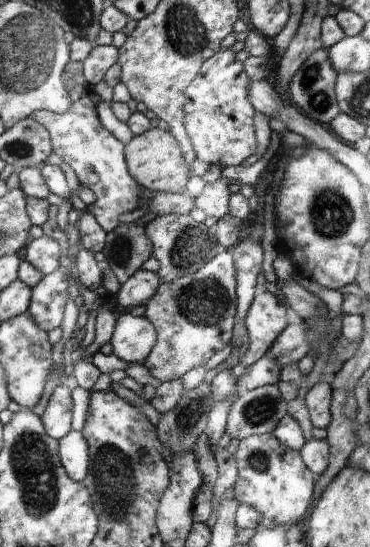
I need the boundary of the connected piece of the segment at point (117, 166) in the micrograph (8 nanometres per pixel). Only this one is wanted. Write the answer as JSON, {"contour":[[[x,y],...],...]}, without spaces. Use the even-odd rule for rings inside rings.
{"contour":[[[85,82],[74,85],[70,90],[74,105],[68,113],[60,115],[58,112],[40,110],[34,111],[30,118],[45,126],[52,137],[53,152],[72,167],[79,183],[92,189],[96,200],[86,211],[96,218],[105,232],[109,232],[118,227],[120,215],[140,207],[142,187],[128,171],[124,155],[125,145],[100,123],[88,87],[90,85]]]}

